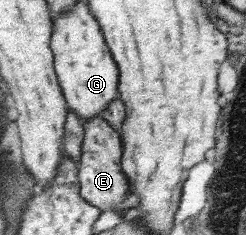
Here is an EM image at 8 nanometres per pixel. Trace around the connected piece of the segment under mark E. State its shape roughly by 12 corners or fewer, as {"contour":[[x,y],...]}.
{"contour":[[100,114],[84,121],[83,197],[120,212],[130,179],[121,133]]}

